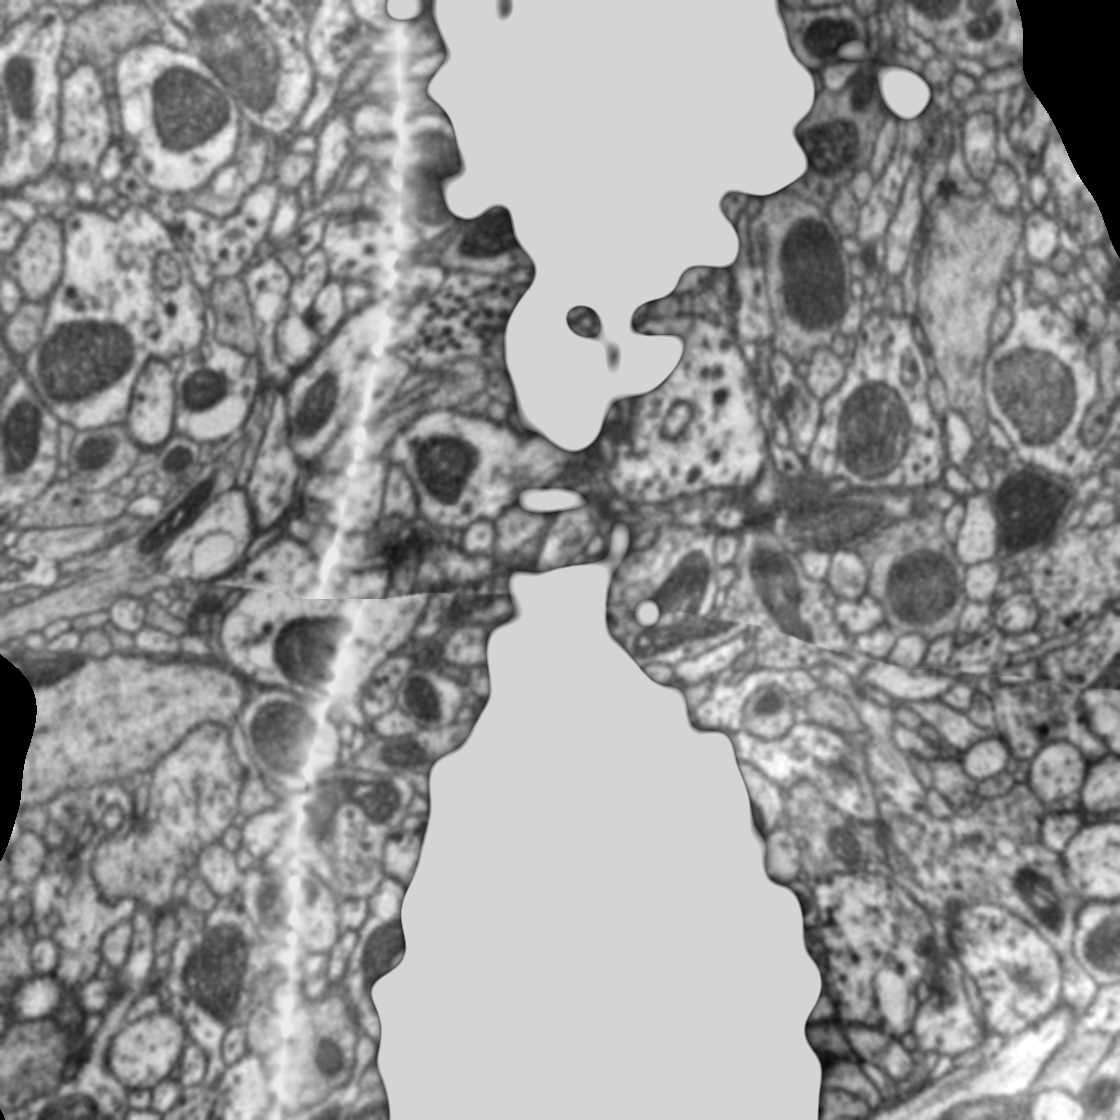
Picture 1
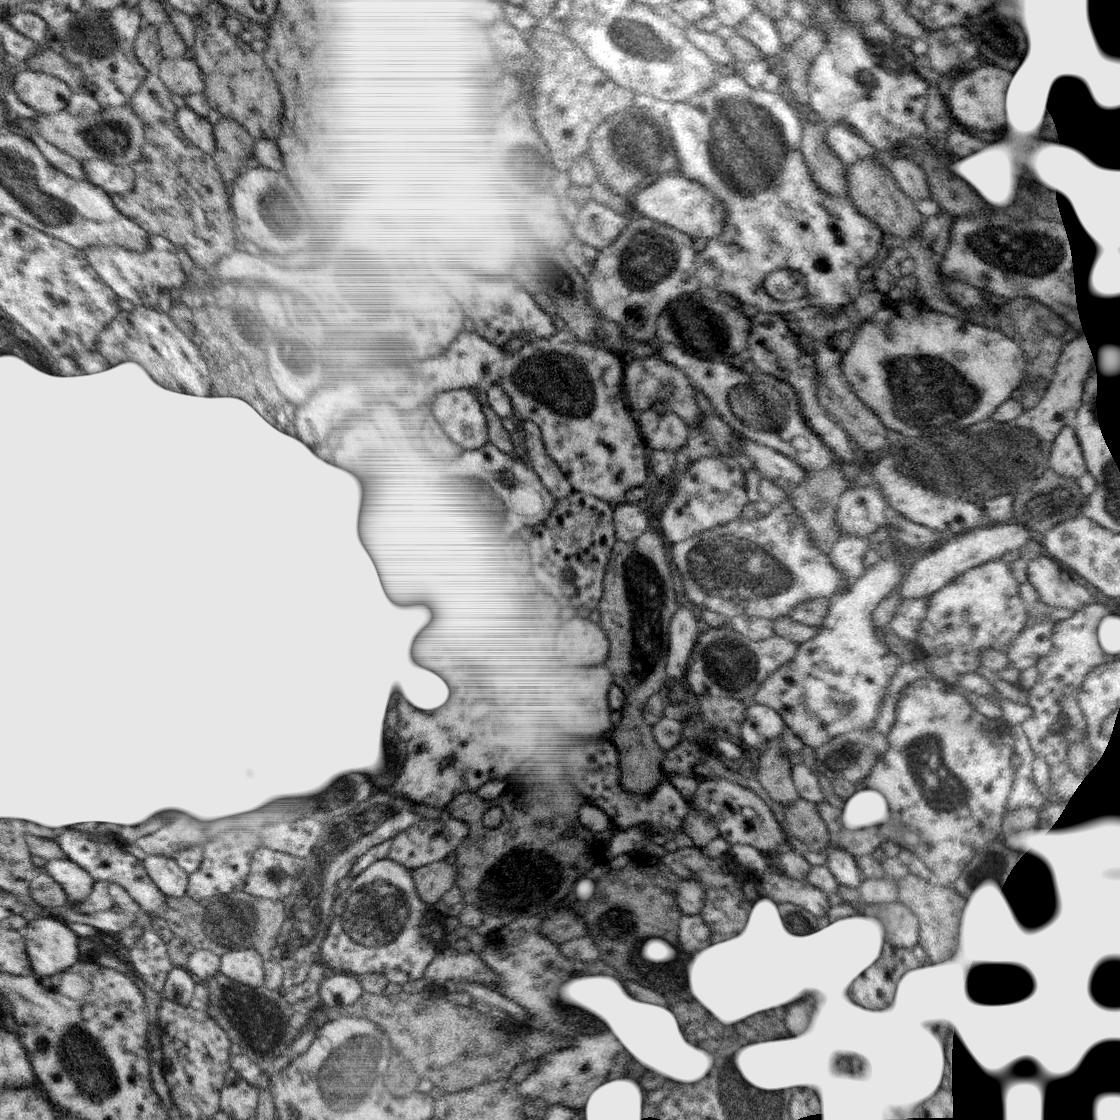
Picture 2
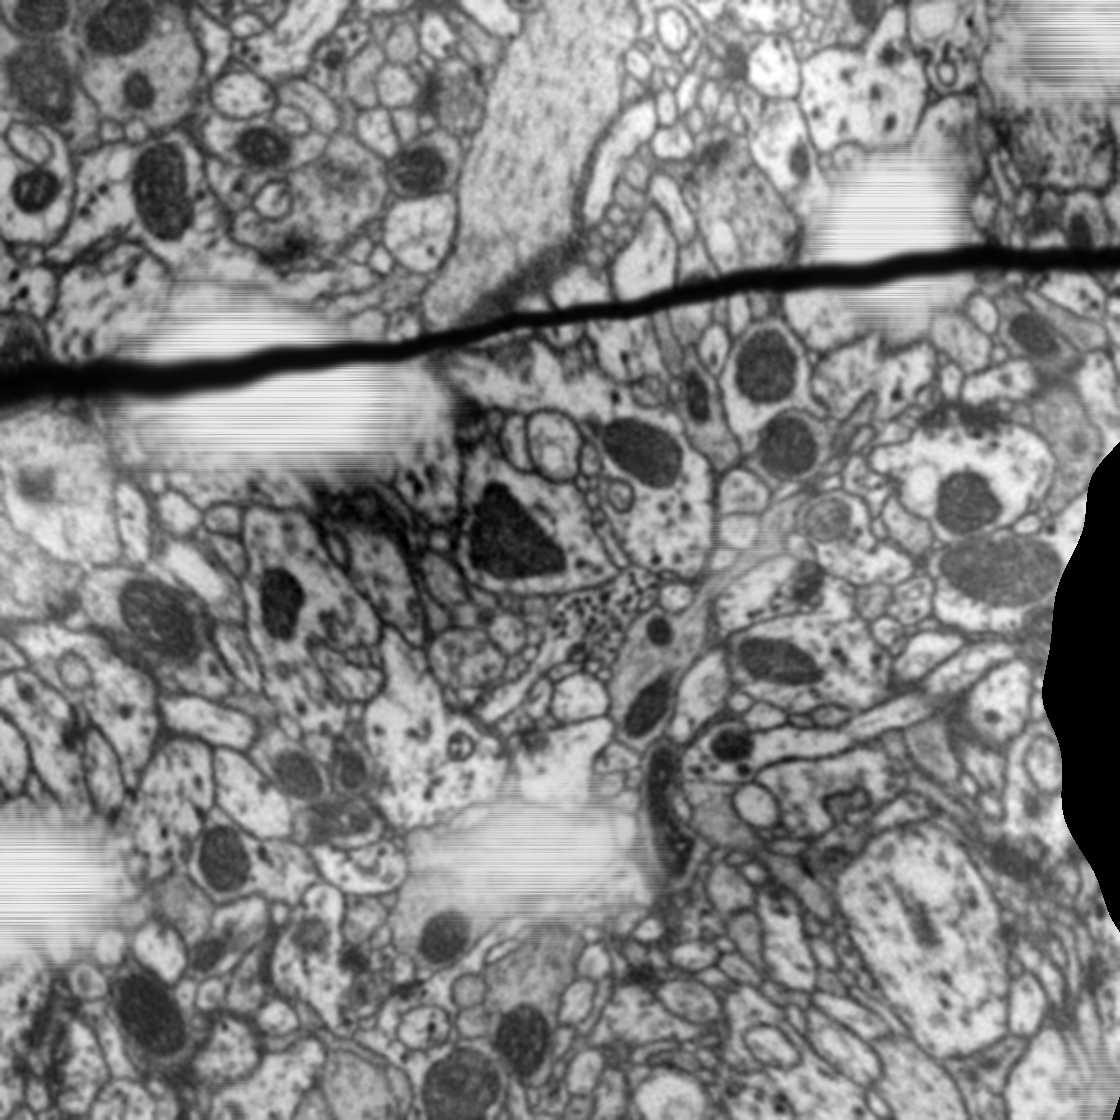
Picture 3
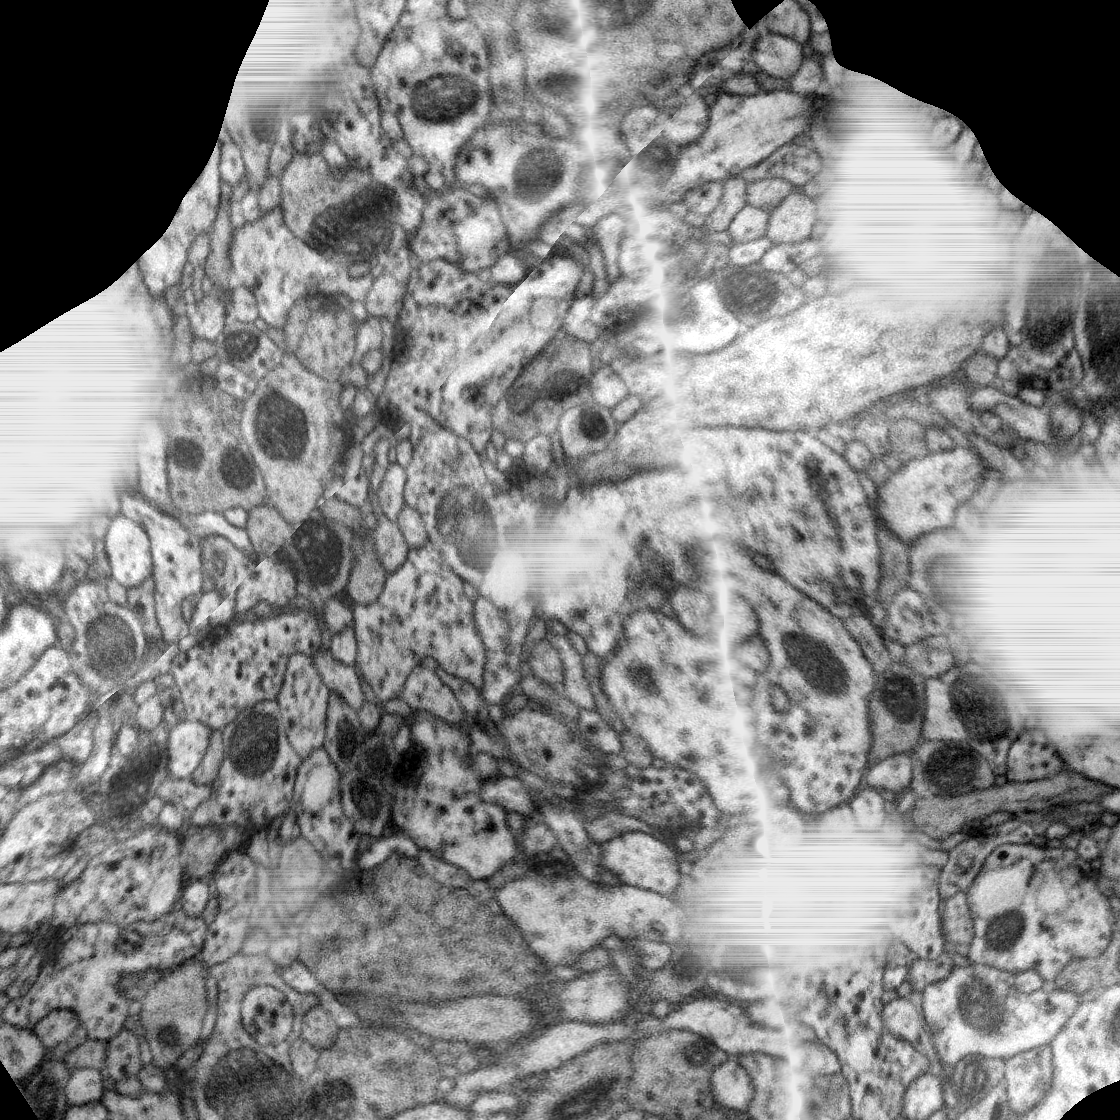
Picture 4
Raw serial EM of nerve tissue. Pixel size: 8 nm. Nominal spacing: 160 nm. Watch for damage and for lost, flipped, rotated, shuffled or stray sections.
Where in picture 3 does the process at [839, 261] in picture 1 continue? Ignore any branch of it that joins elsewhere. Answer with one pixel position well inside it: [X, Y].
[442, 910]

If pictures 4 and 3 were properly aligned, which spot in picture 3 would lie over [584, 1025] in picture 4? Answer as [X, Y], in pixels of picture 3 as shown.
[626, 837]

